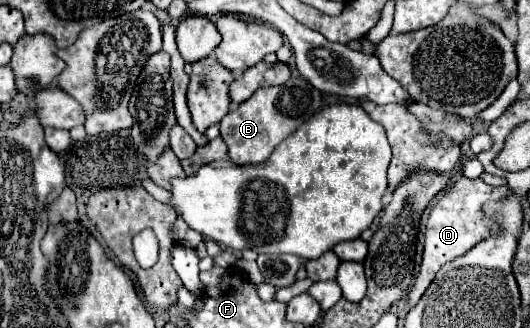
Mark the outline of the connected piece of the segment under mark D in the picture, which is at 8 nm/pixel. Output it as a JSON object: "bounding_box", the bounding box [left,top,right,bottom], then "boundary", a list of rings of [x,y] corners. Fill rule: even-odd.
{"bounding_box":[408,177,510,307],"boundary":[[[458,177],[450,187],[446,187],[446,191],[432,205],[428,221],[426,221],[422,265],[420,265],[416,283],[408,293],[410,307],[414,307],[420,301],[420,297],[424,295],[424,291],[428,289],[434,275],[438,273],[438,269],[444,263],[452,261],[454,257],[464,255],[472,245],[476,245],[476,241],[482,239],[482,235],[488,235],[488,231],[492,231],[492,223],[482,213],[482,203],[486,203],[490,199],[498,201],[498,199],[506,197],[508,193],[510,193],[508,187],[490,187],[482,179],[466,179],[466,177]]]}

